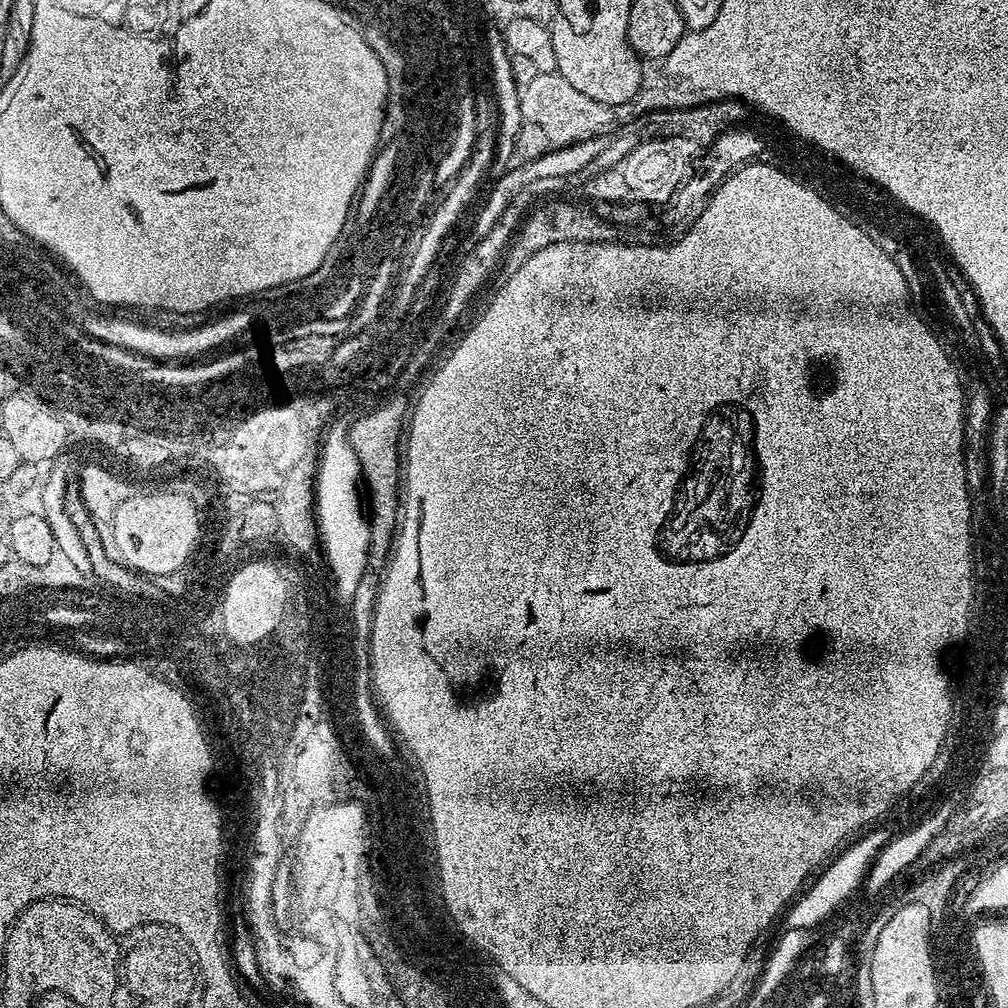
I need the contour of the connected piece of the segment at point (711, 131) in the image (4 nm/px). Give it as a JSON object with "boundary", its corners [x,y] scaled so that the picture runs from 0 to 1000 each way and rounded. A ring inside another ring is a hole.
{"boundary":[[[715,97],[712,100],[690,103],[683,107],[668,107],[666,105],[656,106],[654,109],[644,110],[636,117],[635,123],[628,125],[624,131],[616,130],[608,134],[602,140],[599,148],[591,151],[591,160],[581,165],[577,175],[580,180],[589,177],[592,171],[601,170],[603,167],[612,164],[621,153],[625,153],[630,146],[643,139],[655,139],[663,137],[685,137],[694,145],[705,145],[710,142],[716,132],[729,128],[730,123],[738,115],[740,110],[737,102],[731,101],[725,97]],[[644,114],[644,115],[643,115]],[[616,134],[616,135],[615,135]]]}

